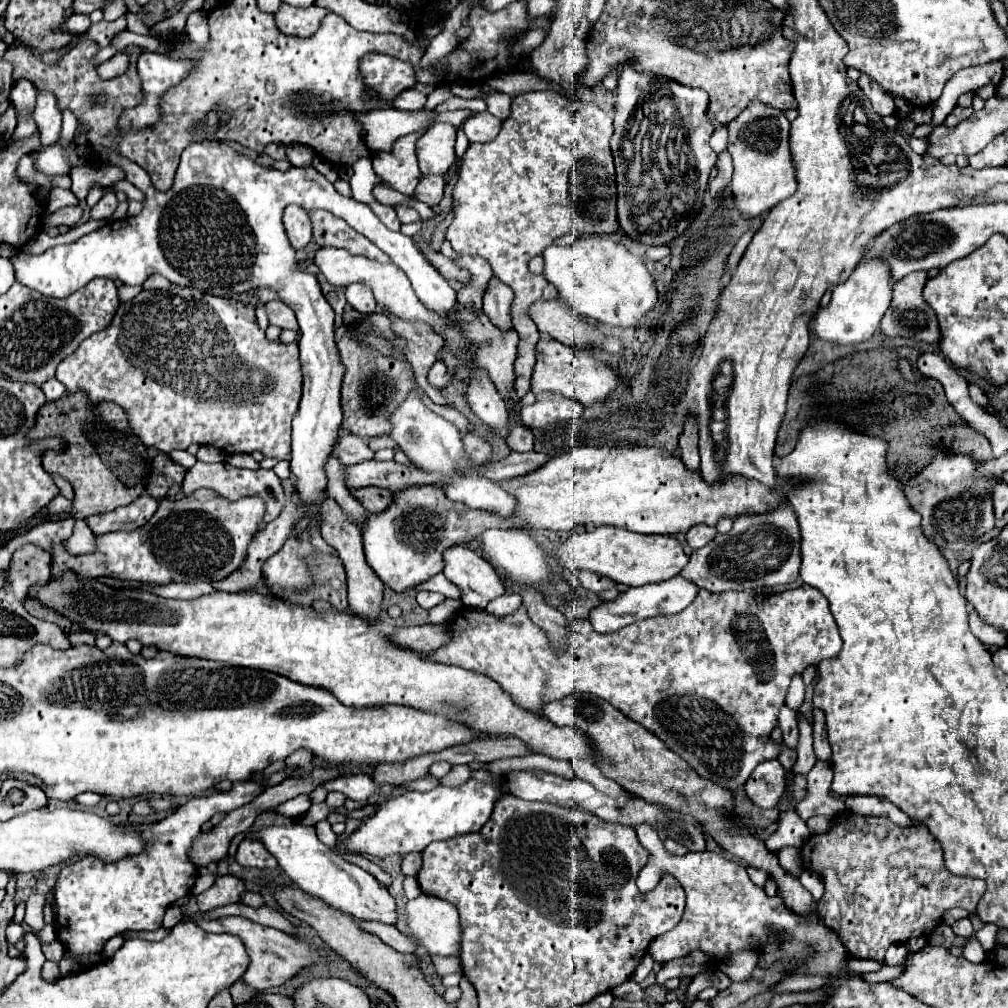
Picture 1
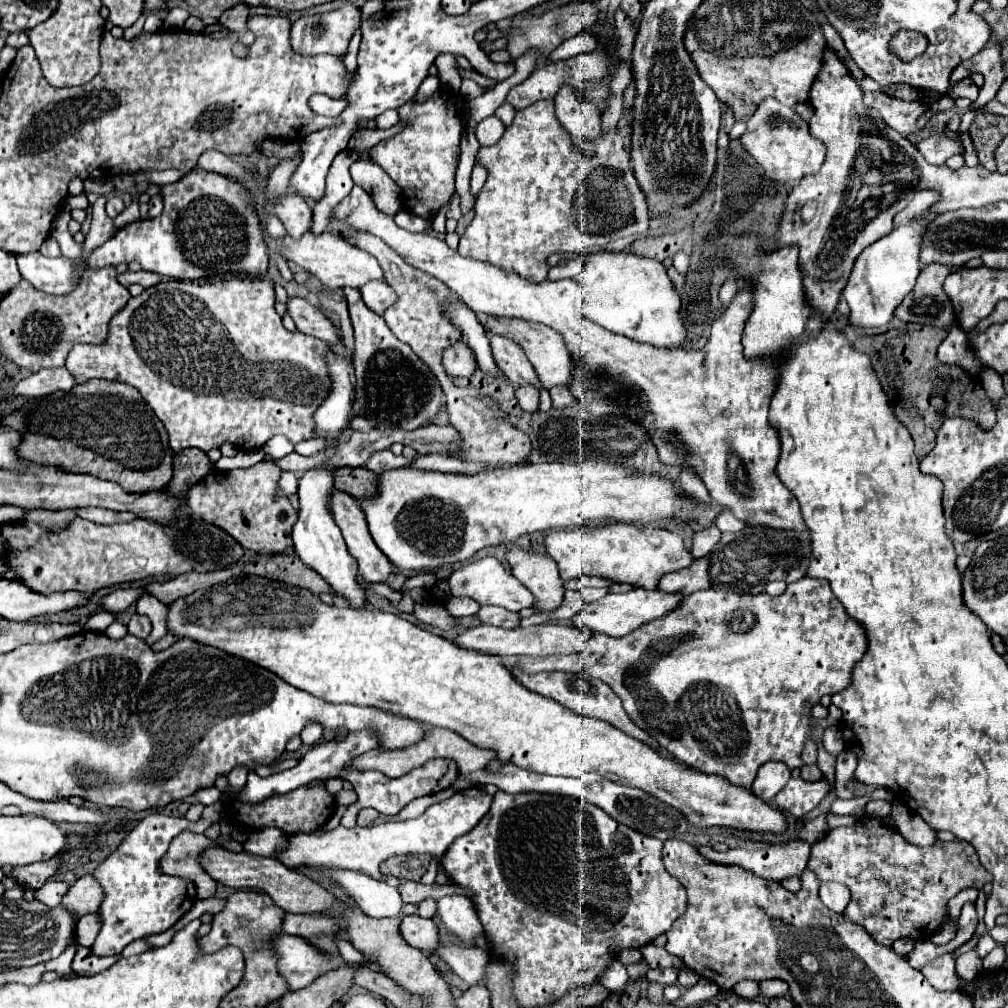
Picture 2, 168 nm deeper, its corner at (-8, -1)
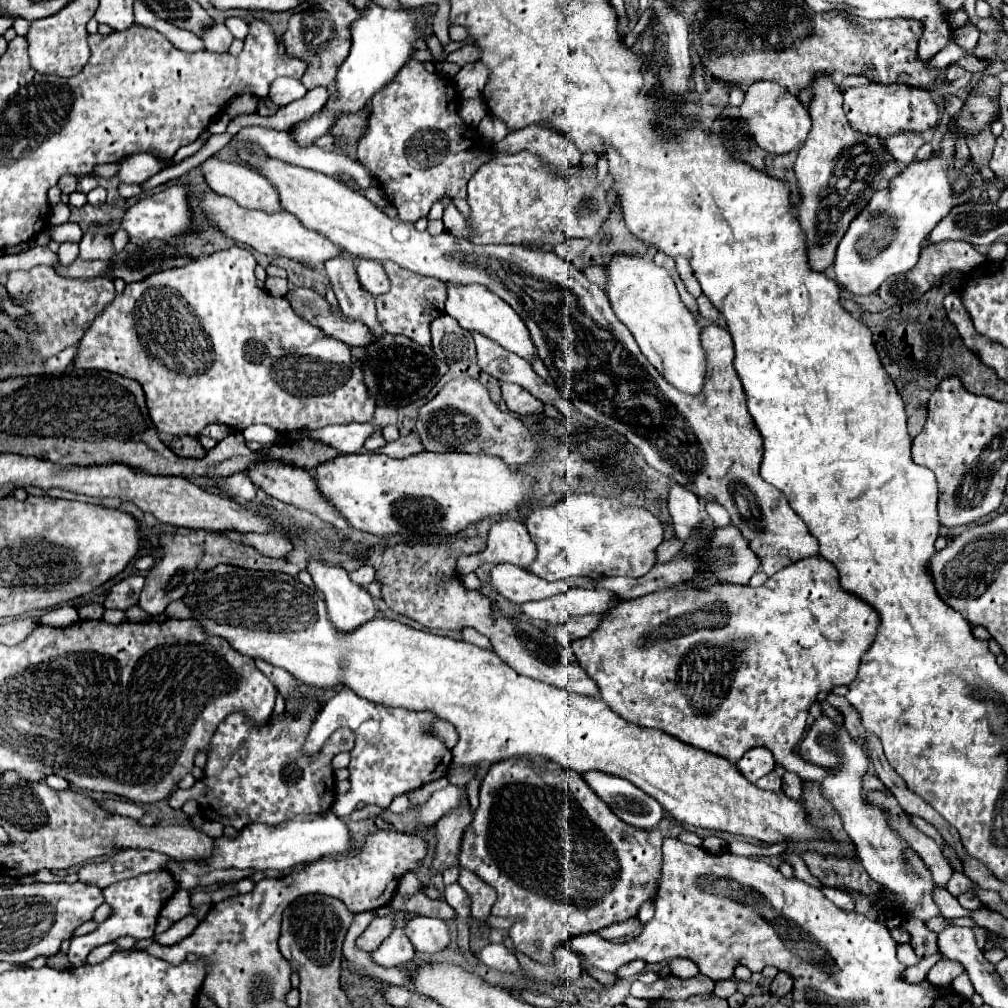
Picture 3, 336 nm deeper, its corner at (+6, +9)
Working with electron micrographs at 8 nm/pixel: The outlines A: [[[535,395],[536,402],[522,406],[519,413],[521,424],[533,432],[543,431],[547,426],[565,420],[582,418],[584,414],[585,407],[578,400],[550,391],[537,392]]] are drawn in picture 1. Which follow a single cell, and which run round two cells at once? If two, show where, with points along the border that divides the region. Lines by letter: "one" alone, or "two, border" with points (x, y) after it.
A: one

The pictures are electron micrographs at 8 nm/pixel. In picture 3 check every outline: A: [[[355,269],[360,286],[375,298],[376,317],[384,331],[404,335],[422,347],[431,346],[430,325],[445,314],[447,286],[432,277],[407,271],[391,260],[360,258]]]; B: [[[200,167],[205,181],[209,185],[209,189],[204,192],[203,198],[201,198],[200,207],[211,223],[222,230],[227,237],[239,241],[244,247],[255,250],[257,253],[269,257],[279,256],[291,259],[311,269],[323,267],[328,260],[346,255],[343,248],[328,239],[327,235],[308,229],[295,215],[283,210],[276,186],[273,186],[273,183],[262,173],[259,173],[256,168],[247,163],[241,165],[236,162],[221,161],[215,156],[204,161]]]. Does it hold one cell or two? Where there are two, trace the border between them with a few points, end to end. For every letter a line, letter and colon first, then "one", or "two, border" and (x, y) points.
A: two, border (379, 261), (390, 286), (385, 293), (374, 297)
B: two, border (208, 189), (228, 196), (245, 208), (264, 210), (269, 213), (282, 210)

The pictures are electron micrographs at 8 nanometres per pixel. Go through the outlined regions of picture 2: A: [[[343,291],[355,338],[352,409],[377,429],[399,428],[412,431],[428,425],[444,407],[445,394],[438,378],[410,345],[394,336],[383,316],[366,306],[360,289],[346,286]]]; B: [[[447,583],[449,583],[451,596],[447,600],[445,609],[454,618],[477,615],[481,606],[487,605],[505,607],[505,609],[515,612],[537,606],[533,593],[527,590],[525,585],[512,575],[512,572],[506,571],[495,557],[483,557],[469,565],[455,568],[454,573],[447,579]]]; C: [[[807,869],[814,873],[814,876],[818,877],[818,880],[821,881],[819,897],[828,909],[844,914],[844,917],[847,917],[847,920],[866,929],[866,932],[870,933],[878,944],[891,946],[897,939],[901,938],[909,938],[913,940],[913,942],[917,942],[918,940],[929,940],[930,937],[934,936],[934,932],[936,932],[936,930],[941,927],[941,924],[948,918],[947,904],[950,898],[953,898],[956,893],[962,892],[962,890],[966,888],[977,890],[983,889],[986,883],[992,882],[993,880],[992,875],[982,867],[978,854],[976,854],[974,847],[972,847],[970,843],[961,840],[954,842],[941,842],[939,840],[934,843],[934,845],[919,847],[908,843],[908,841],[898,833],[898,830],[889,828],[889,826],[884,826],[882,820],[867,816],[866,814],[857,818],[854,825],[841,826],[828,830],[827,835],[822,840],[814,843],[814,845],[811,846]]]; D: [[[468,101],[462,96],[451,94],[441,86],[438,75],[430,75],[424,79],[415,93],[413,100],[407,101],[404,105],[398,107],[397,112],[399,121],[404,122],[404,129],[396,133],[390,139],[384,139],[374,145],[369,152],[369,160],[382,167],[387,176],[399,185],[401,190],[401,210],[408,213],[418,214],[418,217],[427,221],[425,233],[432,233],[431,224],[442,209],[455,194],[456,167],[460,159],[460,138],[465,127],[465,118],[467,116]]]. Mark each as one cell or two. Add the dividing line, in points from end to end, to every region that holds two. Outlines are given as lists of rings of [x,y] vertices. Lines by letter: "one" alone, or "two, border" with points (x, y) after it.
A: one
B: two, border (451, 596), (471, 598), (480, 606)
C: two, border (821, 882), (832, 880), (842, 882), (847, 887), (850, 897), (843, 909), (843, 913)
D: two, border (440, 85), (427, 99), (413, 100)

